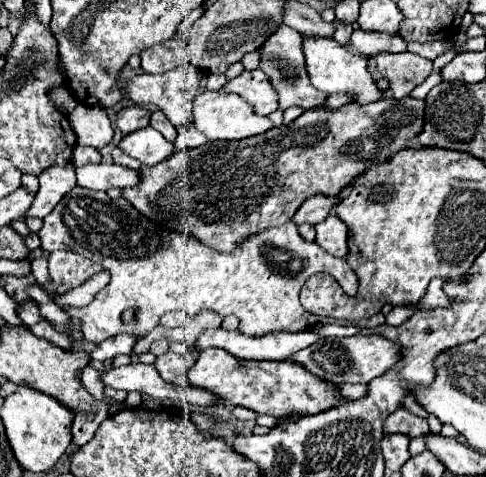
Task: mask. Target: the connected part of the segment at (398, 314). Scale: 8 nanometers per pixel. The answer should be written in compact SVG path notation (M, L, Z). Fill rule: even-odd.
M397 306L397 308L393 308L393 310L385 316L385 322L387 322L389 326L399 326L399 324L403 324L413 312L417 312L415 306Z

